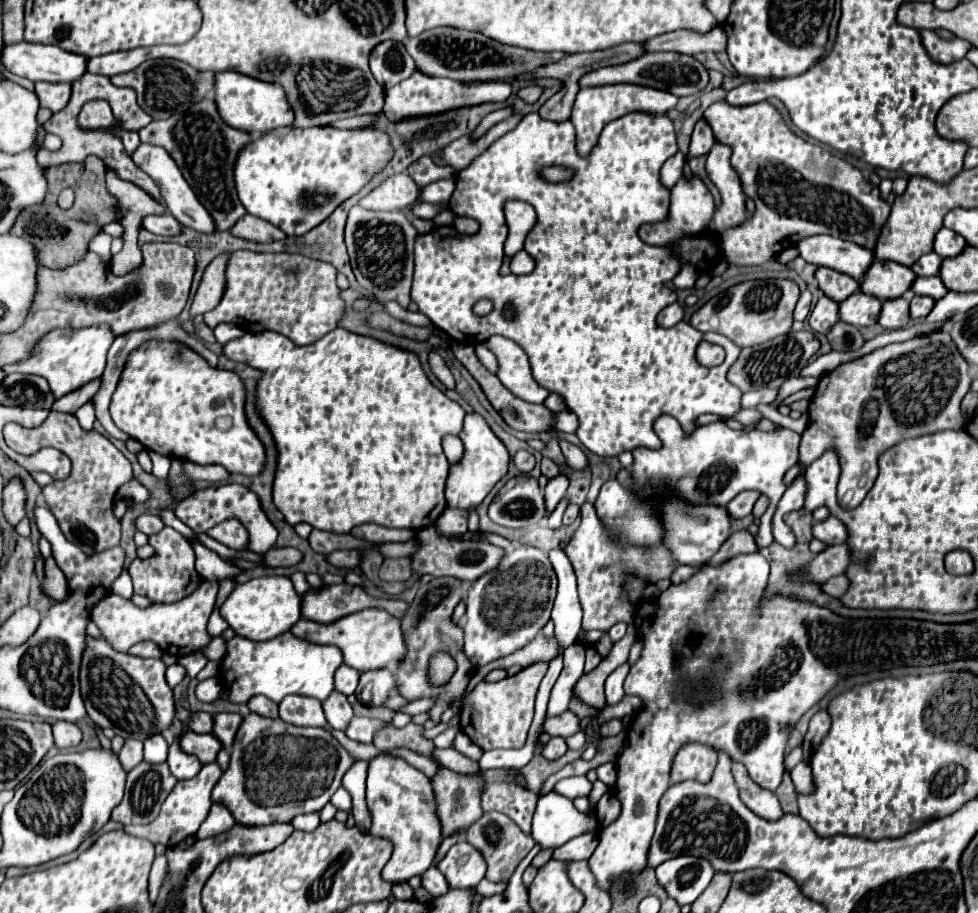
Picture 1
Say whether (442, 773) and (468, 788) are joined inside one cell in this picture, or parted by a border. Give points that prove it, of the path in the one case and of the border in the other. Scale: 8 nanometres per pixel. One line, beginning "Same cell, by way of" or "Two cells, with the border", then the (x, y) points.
Same cell, by way of (466, 784)

